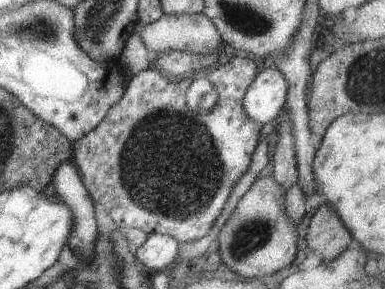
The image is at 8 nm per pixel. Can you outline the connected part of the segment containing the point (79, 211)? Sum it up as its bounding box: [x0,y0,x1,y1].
[50,160,99,262]

